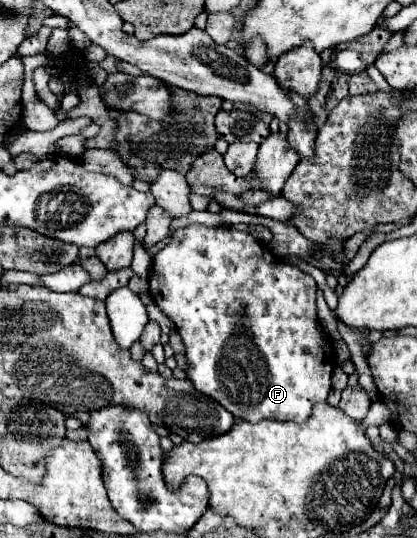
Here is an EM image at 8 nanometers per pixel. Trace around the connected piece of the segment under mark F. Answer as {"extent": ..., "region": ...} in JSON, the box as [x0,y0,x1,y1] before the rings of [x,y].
{"extent":[149,223,333,423],"region":[[[193,223],[187,227],[177,229],[171,235],[171,241],[153,257],[153,271],[149,277],[149,293],[159,305],[159,309],[175,323],[177,333],[183,339],[185,345],[185,357],[187,357],[187,379],[195,385],[197,391],[213,397],[219,401],[231,415],[241,417],[243,421],[249,423],[259,423],[263,419],[273,419],[273,421],[295,421],[303,423],[311,415],[311,407],[319,401],[327,399],[327,393],[331,391],[331,373],[333,373],[333,343],[329,335],[321,329],[319,319],[317,319],[317,307],[315,307],[315,291],[317,285],[313,277],[305,275],[297,267],[289,265],[283,259],[277,259],[267,247],[261,247],[259,241],[253,239],[247,231],[239,231],[235,227],[207,227],[201,223]]]}

